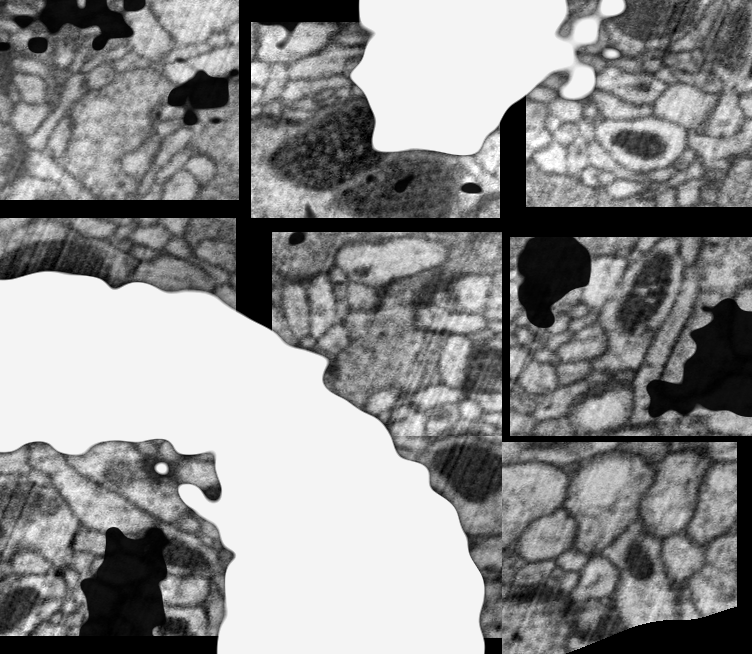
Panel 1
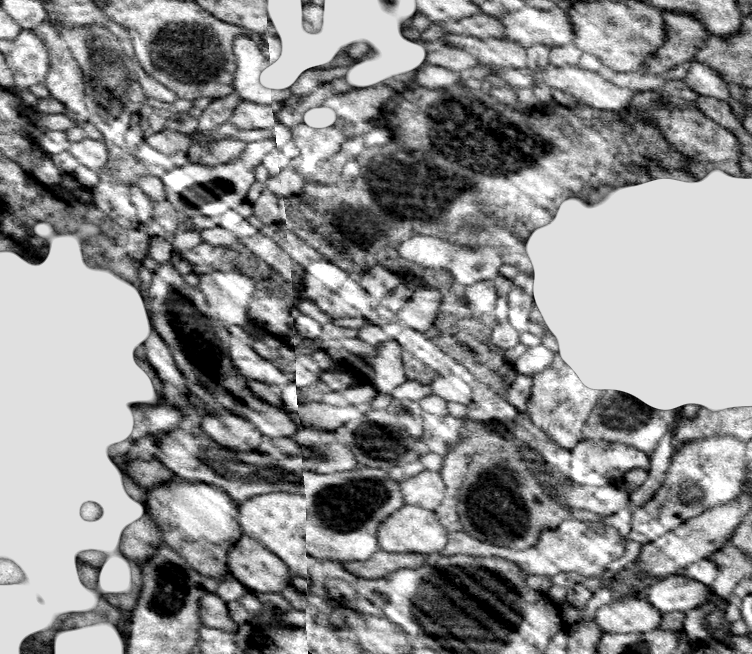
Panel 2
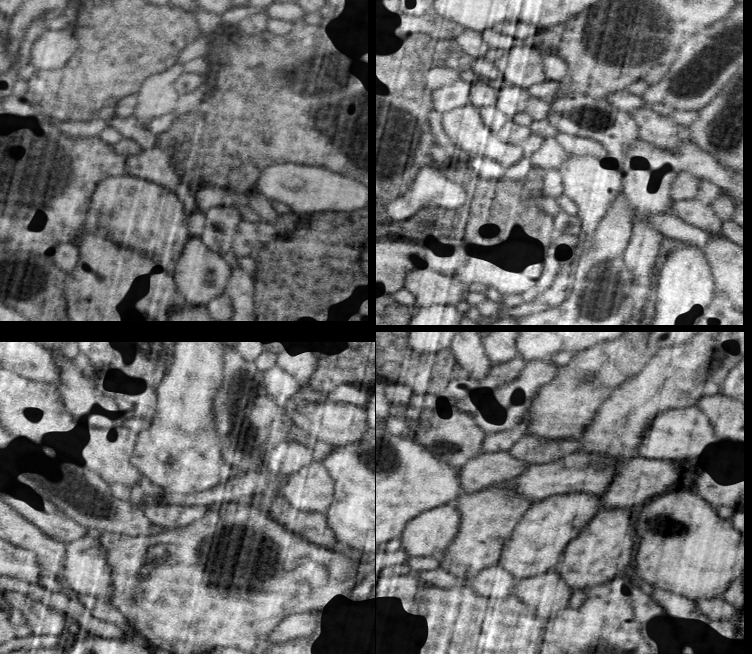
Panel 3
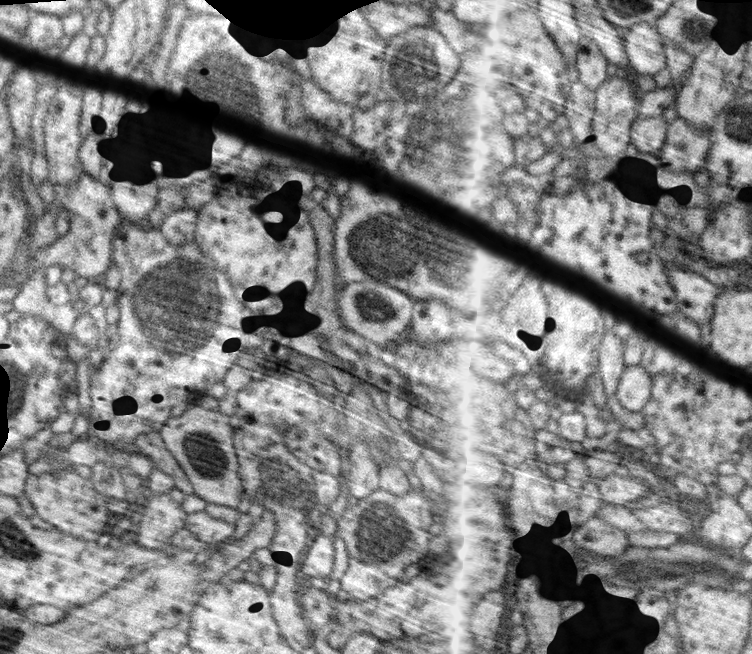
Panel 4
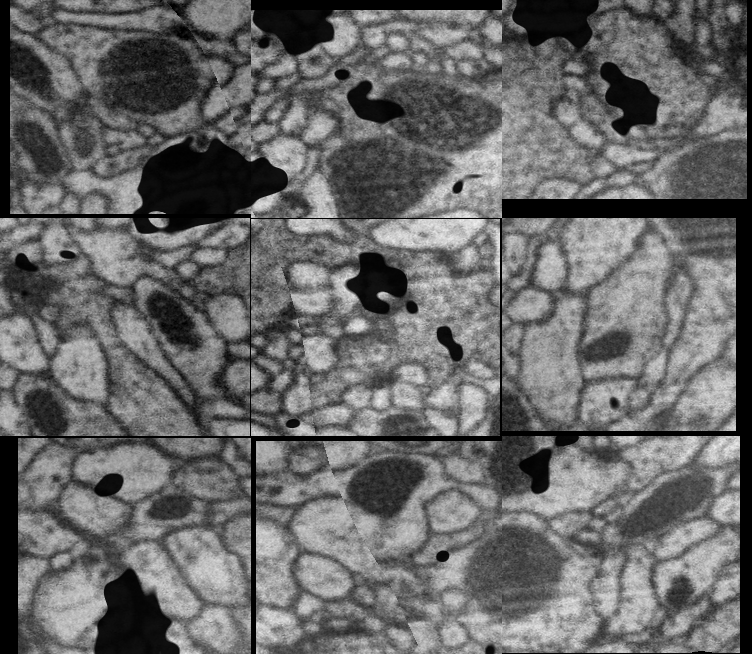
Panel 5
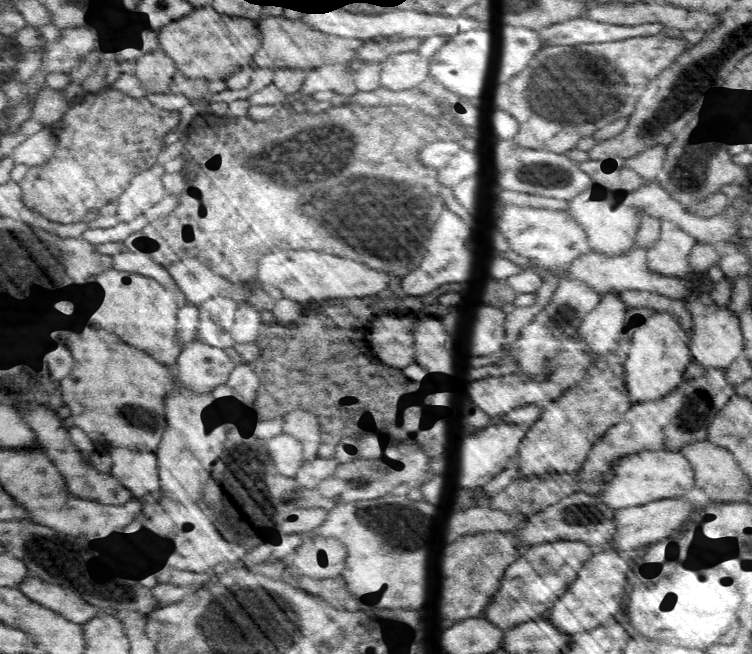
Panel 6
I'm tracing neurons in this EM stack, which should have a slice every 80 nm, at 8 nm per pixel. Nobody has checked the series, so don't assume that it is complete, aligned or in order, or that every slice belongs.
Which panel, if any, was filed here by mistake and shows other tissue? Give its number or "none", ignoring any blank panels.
4

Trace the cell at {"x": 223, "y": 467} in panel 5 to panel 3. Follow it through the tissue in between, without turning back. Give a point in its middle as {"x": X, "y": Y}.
{"x": 528, "y": 450}

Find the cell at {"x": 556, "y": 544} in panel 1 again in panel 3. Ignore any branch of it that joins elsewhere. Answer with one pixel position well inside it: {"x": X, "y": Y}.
{"x": 429, "y": 534}

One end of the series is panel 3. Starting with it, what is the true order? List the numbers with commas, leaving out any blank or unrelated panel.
3, 6, 5, 1, 2

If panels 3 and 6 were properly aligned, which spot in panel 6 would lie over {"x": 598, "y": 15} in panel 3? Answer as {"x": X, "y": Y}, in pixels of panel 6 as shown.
{"x": 544, "y": 73}

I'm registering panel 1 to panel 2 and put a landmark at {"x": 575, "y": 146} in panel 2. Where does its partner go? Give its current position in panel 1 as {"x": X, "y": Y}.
{"x": 231, "y": 120}

